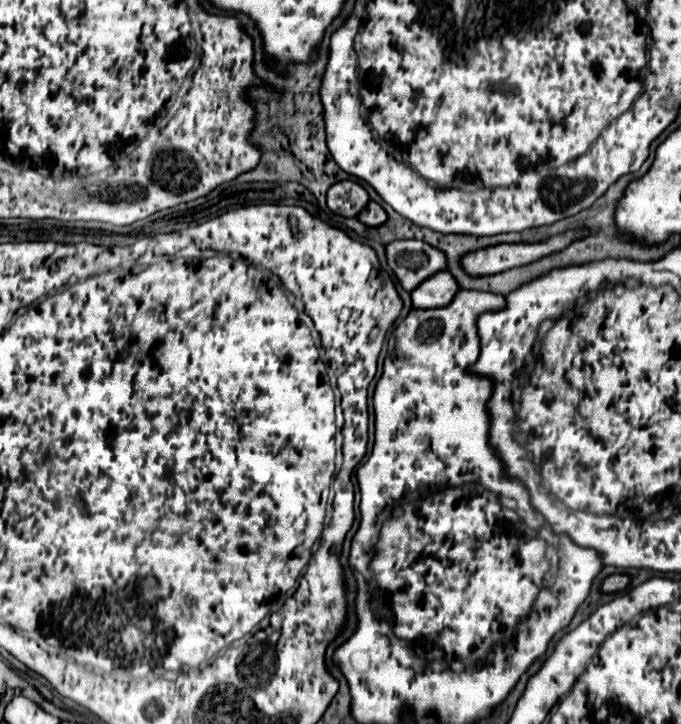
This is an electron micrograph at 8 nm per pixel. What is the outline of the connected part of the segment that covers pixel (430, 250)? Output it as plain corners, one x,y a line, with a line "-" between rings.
402,239
386,245
388,265
406,291
414,291
428,277
448,269
446,253
418,239

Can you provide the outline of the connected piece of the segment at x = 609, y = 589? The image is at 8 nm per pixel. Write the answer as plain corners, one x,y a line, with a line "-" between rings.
610,575
608,579
604,579
602,583
602,591
604,593
616,593
616,591
624,591
630,583
630,575

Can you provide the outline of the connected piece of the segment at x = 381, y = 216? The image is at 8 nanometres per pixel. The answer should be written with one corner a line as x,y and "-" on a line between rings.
370,201
370,203
366,205
366,209
360,211
358,219
360,219
364,225
368,225
368,227
380,227
380,225
388,219
388,215
386,215
386,211
384,211
376,201

